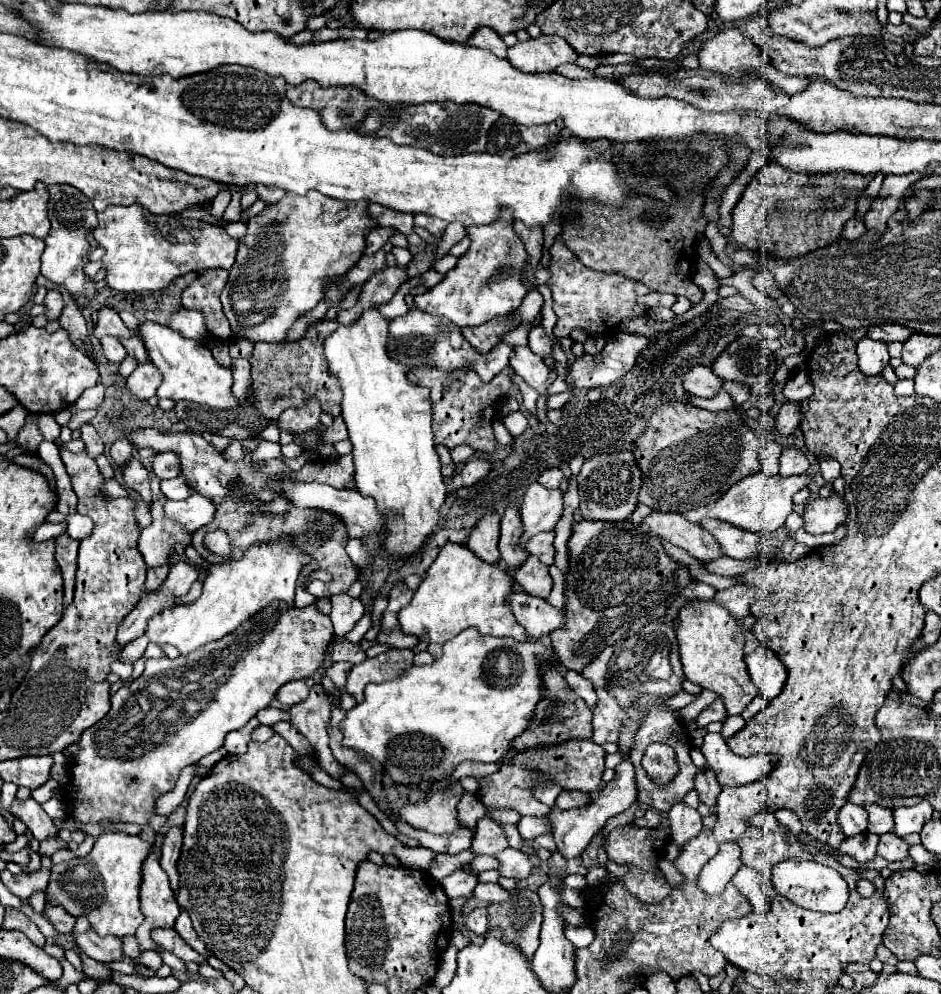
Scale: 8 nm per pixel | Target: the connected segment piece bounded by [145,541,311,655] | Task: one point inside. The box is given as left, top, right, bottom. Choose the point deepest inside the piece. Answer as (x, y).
(232, 591)

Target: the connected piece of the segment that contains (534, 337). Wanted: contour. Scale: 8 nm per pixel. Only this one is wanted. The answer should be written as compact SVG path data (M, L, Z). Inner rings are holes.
M533 327L529 331L529 347L539 357L551 357L553 355L553 341L545 335L543 327Z

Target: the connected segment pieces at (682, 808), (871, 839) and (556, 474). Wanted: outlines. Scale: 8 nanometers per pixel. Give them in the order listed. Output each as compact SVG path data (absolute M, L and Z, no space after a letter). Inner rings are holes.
M677 803L669 811L671 823L671 839L683 847L689 839L693 839L701 831L701 815L685 803Z
M863 831L859 835L853 835L853 837L847 837L839 851L841 853L847 853L851 857L855 857L859 863L867 863L875 857L875 849L877 849L877 843L879 843L879 835L873 835L869 831Z
M549 467L549 469L545 469L545 471L537 477L537 481L539 481L543 487L557 489L557 487L559 487L561 477L563 477L563 473L561 473L561 469L559 469L559 467Z

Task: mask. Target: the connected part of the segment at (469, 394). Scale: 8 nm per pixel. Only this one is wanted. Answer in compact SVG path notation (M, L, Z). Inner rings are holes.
M417 367L409 373L409 381L429 389L429 401L433 407L433 435L437 445L453 449L455 445L471 445L475 451L493 451L497 441L491 429L491 423L497 415L499 401L511 393L511 375L515 371L505 367L491 383L483 383L475 371L457 369L441 371L433 367Z

